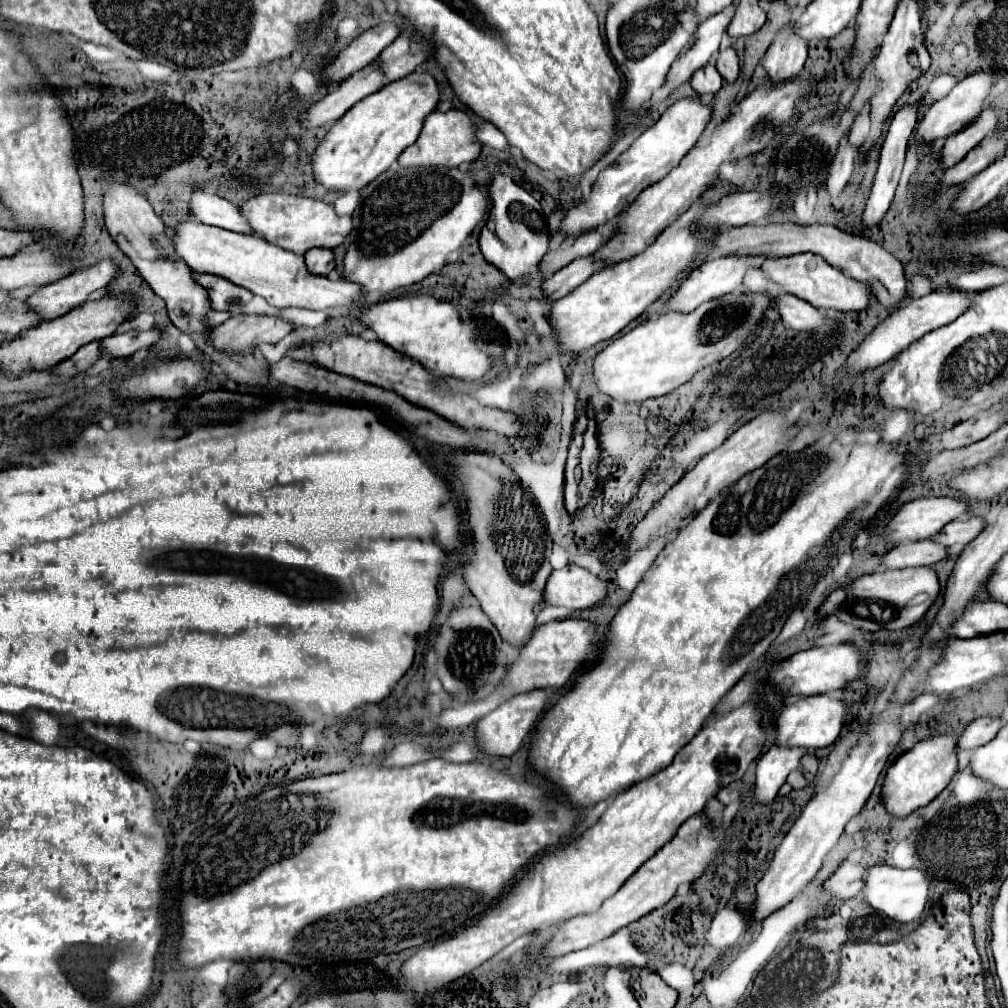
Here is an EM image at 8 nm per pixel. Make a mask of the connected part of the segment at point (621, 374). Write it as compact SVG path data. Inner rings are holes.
M735 291L699 305L691 313L665 313L613 339L593 357L593 377L599 393L621 403L639 403L667 395L687 383L703 367L731 355L759 325L771 297L765 293Z

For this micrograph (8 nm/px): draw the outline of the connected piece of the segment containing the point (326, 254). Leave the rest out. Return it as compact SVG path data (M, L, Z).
M309 249L305 253L305 265L309 267L309 273L329 275L335 269L333 251L331 249Z

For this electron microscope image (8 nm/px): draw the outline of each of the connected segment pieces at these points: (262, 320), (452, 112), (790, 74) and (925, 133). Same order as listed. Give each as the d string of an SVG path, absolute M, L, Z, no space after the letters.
M237 315L213 327L213 335L209 335L209 345L217 347L225 353L241 353L249 355L261 343L279 343L285 335L289 335L293 325L285 323L279 317L269 315Z
M449 109L445 113L433 111L429 119L425 119L425 131L421 131L421 139L397 159L401 167L459 167L461 163L471 163L479 157L481 143L473 135L473 121L467 113L459 109Z
M791 25L779 31L773 45L767 49L763 59L763 69L771 81L771 85L791 81L799 77L807 59L807 43L793 35Z
M981 71L981 73L969 75L963 81L959 81L945 99L933 103L927 109L927 113L923 115L923 119L917 125L917 133L915 133L913 139L917 143L933 143L937 139L945 139L945 137L957 133L961 127L965 127L967 123L971 123L971 119L975 119L981 113L981 105L983 105L987 93L993 87L993 81L995 81L993 73L989 73L989 71Z

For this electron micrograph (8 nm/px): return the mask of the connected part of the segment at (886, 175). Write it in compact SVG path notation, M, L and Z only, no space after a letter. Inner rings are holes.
M903 107L901 111L895 113L891 125L889 125L889 131L887 131L887 137L883 141L883 147L881 147L881 159L879 159L879 169L875 173L875 181L873 181L873 187L871 187L871 195L867 199L867 205L865 205L865 211L863 211L863 217L861 217L861 223L865 227L873 227L877 225L883 215L887 213L889 209L889 203L895 195L895 187L899 183L899 175L901 175L901 169L903 169L903 161L905 161L905 151L907 151L907 145L909 145L909 139L915 131L915 125L917 125L917 113L913 107Z

